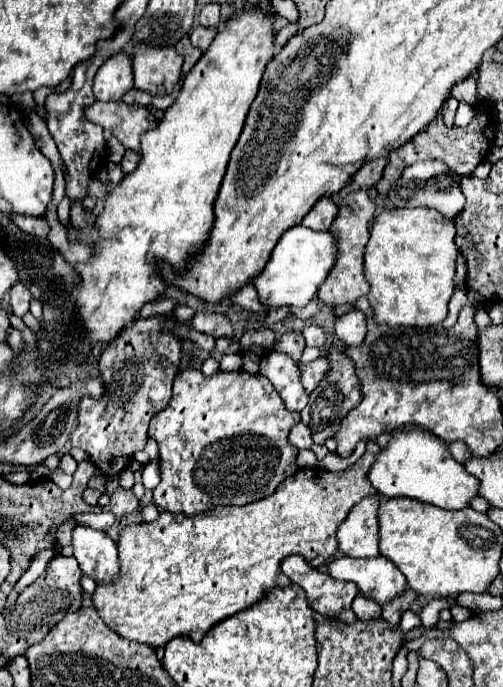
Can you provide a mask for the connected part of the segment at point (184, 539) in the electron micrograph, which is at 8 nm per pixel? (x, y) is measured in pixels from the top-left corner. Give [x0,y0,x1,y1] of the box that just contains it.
[93,439,379,649]

